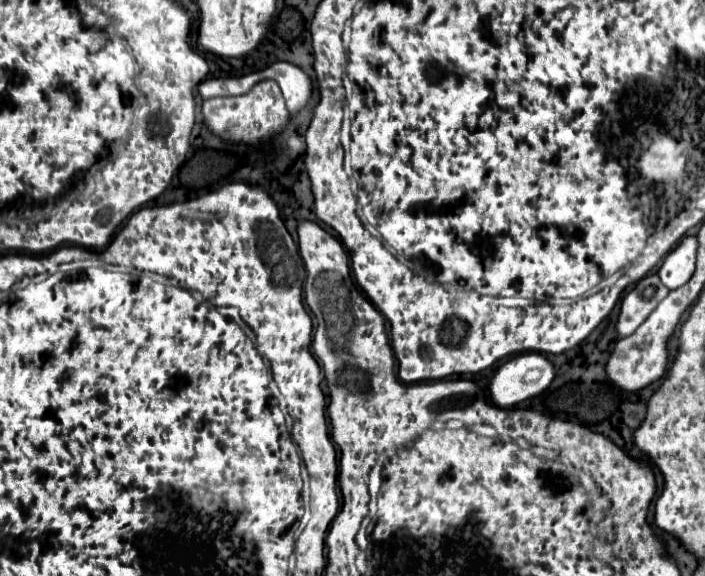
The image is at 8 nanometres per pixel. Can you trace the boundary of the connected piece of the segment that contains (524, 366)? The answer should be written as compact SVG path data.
M524 353L504 363L490 383L492 403L514 407L520 401L540 395L554 381L554 363L540 353Z

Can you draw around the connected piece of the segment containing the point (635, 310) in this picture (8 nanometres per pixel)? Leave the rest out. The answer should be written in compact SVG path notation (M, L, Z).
M650 273L642 281L638 281L636 287L622 301L622 309L616 325L618 337L630 335L658 307L658 303L668 293L670 293L668 287L664 287L664 283L656 273Z

